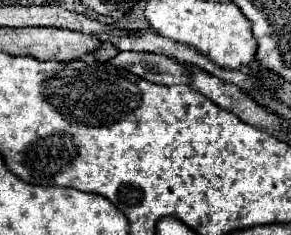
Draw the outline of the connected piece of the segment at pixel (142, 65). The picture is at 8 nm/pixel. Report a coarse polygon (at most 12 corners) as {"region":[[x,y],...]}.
{"region":[[162,54],[108,60],[152,84],[188,84],[186,66]]}

